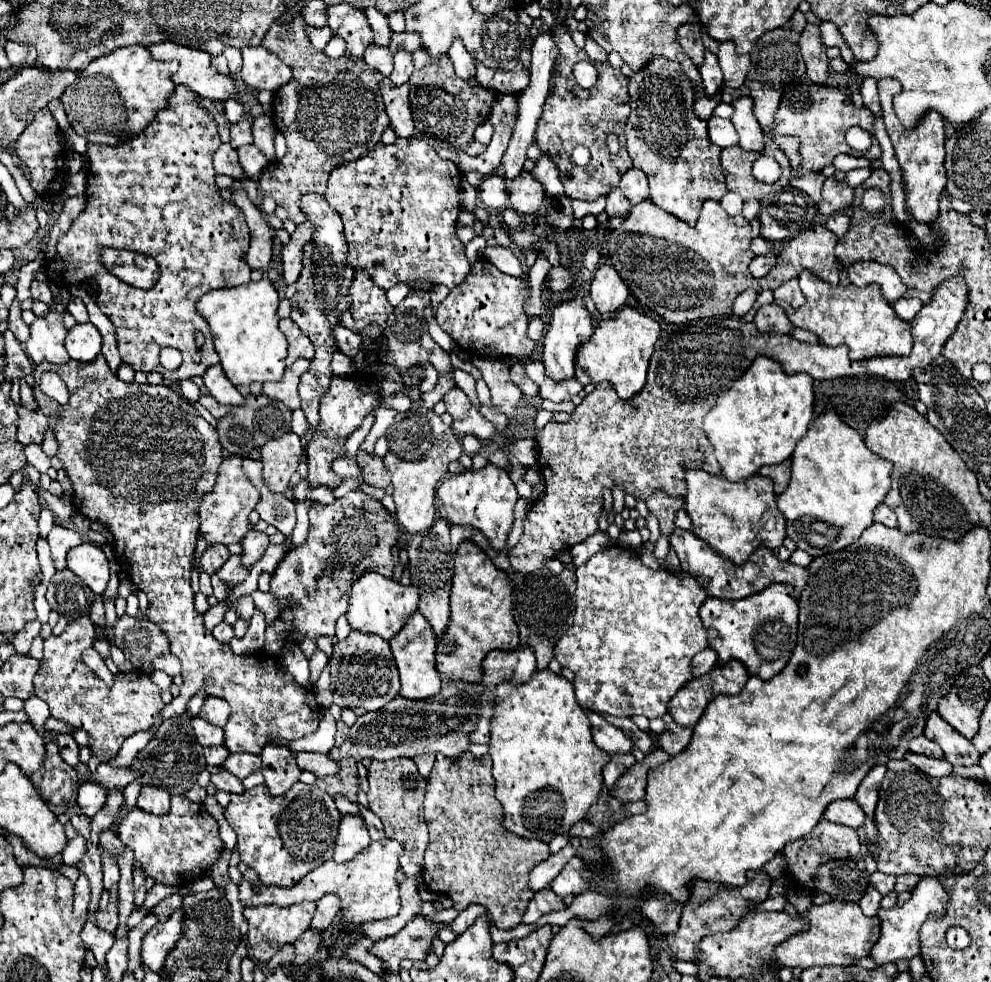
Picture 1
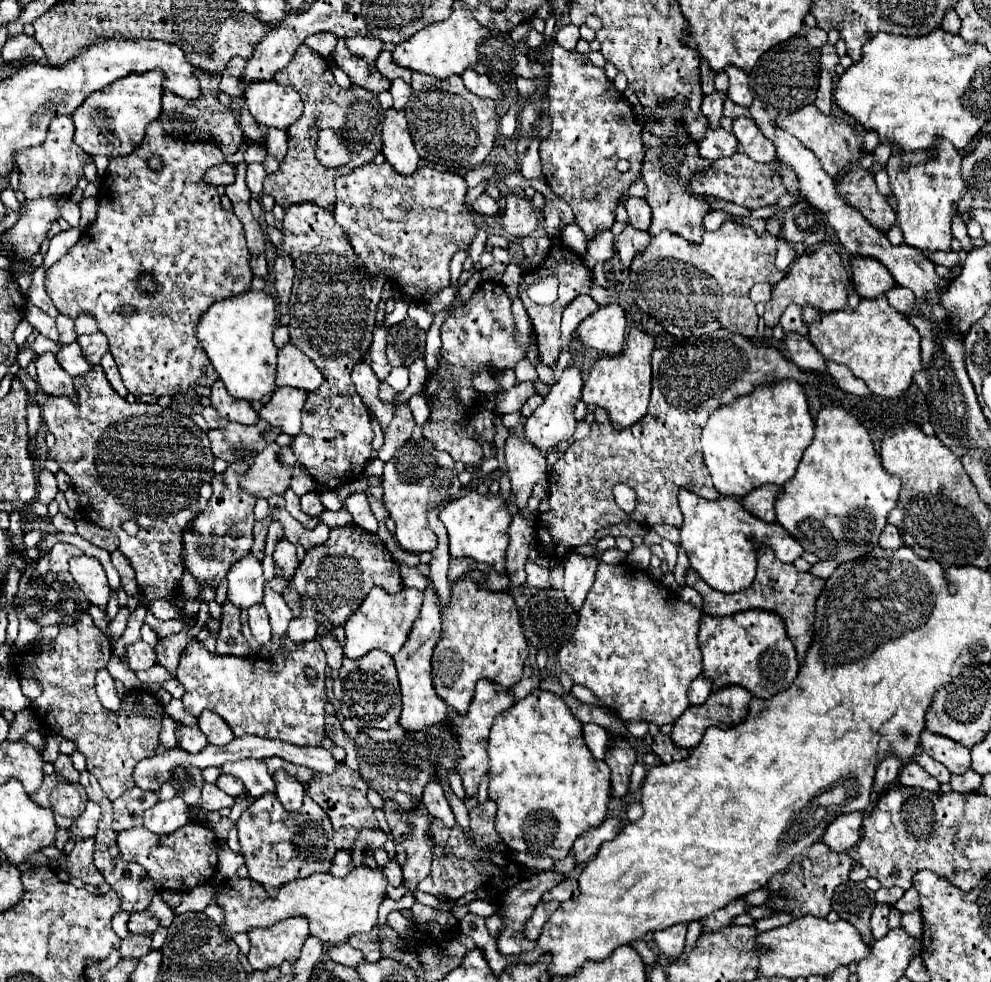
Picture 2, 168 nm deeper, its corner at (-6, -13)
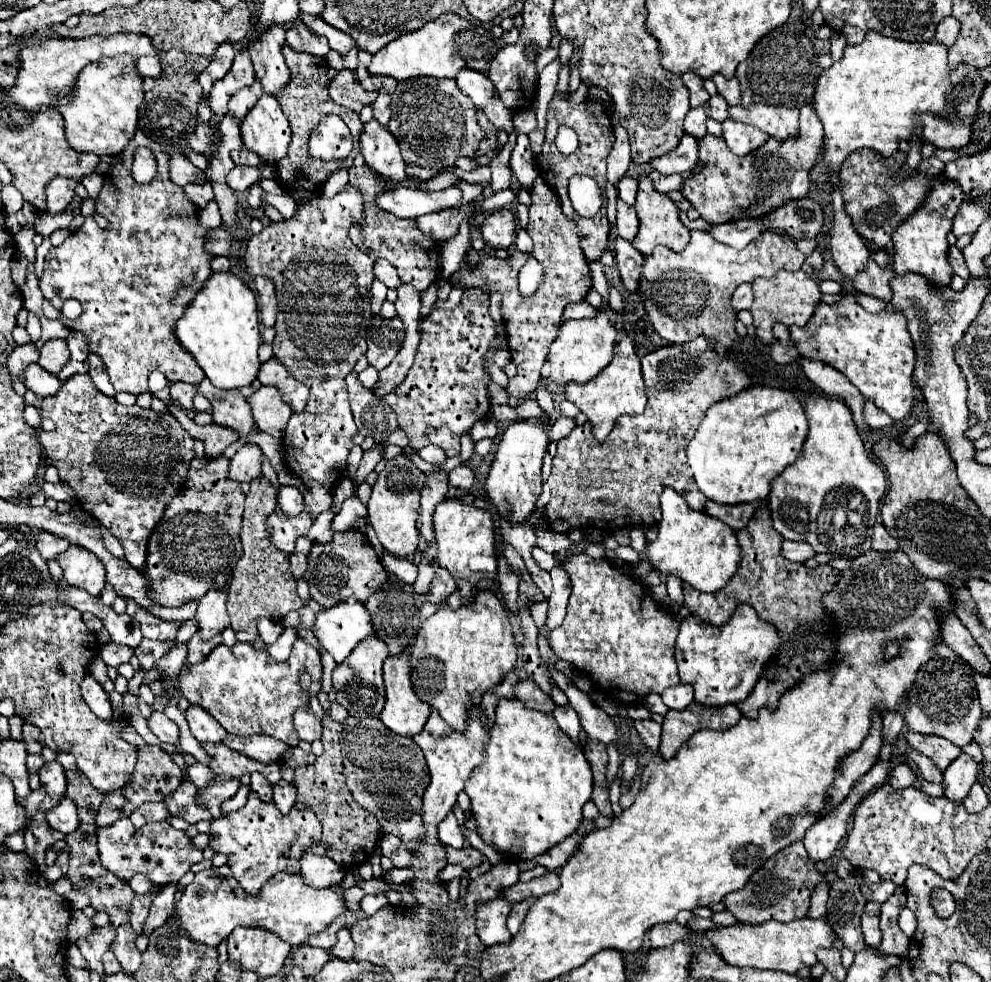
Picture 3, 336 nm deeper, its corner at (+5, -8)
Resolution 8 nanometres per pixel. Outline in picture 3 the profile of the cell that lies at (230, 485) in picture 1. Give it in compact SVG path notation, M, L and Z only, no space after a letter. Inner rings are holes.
M217 457L217 459L191 459L187 481L183 489L167 503L167 509L161 517L161 521L155 525L149 543L147 543L147 567L143 569L143 575L147 575L147 587L151 587L151 599L163 607L181 607L187 601L203 597L211 589L223 589L227 585L227 579L231 571L235 569L235 563L241 555L241 521L243 521L243 503L245 493L241 491L241 485L227 479L227 467L229 459Z

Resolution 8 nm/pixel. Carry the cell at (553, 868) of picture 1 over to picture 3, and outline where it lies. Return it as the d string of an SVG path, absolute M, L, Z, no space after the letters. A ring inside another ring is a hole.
M495 897L491 903L477 907L477 935L483 945L491 947L497 943L507 943L511 939L511 933L505 925L509 911L511 903L507 903L503 897Z

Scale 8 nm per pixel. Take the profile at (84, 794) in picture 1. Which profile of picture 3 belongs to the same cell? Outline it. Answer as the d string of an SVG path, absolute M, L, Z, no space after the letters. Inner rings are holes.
M65 797L59 801L57 807L53 807L47 815L45 815L45 821L51 829L55 831L61 831L63 835L69 835L73 833L77 827L79 827L79 817L77 817L77 807L75 803Z

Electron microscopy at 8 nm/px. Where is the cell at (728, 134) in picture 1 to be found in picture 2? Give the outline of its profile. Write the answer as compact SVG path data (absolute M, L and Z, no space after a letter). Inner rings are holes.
M708 128L706 138L698 144L700 156L708 160L718 160L724 156L734 156L738 152L738 140L732 136L732 132L726 132L724 128Z

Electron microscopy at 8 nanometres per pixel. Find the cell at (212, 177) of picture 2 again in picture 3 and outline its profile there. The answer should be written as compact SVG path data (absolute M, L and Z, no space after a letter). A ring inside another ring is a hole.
M173 151L171 159L169 159L169 173L171 173L173 183L185 187L187 183L193 183L201 171L185 155Z

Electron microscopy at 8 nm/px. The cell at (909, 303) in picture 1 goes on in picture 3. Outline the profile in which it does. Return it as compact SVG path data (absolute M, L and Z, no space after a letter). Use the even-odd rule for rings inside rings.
M885 247L885 251L889 251L887 267L879 267L879 263L875 263L873 255L871 255L869 261L867 261L867 267L853 279L853 287L857 291L873 295L877 299L891 301L891 285L889 285L889 281L895 275L893 275L893 269L891 269L891 249Z

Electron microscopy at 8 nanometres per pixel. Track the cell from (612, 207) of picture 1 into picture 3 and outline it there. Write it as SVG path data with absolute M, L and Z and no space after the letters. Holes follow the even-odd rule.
M625 239L615 241L615 259L621 271L621 281L629 293L639 293L639 271L643 265L643 255Z

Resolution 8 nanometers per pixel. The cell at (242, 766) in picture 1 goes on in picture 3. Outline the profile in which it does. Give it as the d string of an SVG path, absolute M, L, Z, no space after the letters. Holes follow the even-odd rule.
M195 761L193 765L189 765L189 767L185 769L185 779L191 781L191 783L195 783L195 787L203 789L203 787L207 787L207 785L211 783L213 771L211 771L207 765Z

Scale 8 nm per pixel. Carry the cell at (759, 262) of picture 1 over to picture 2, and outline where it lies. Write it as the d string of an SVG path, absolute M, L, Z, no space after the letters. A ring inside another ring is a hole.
M754 284L754 288L750 290L750 298L752 302L768 302L770 300L770 292L772 292L772 286L770 284Z

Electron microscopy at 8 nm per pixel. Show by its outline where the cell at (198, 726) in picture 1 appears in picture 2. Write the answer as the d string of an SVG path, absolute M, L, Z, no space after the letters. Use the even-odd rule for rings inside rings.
M182 726L178 732L178 744L186 752L202 752L208 742L198 726Z

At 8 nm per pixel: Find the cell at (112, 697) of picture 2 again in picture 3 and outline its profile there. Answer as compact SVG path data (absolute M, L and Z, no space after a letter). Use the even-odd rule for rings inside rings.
M85 677L81 683L81 695L85 699L85 703L89 705L89 709L103 721L111 721L113 713L111 713L111 703L107 693L103 691L103 687L93 679L93 677Z

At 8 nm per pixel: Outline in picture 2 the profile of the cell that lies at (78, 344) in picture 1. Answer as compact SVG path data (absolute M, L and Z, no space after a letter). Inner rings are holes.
M78 342L66 344L56 356L58 356L60 366L62 366L70 376L86 374L86 372L90 372L90 368L92 368L92 364L86 360L86 356L82 356L82 350L78 348Z

